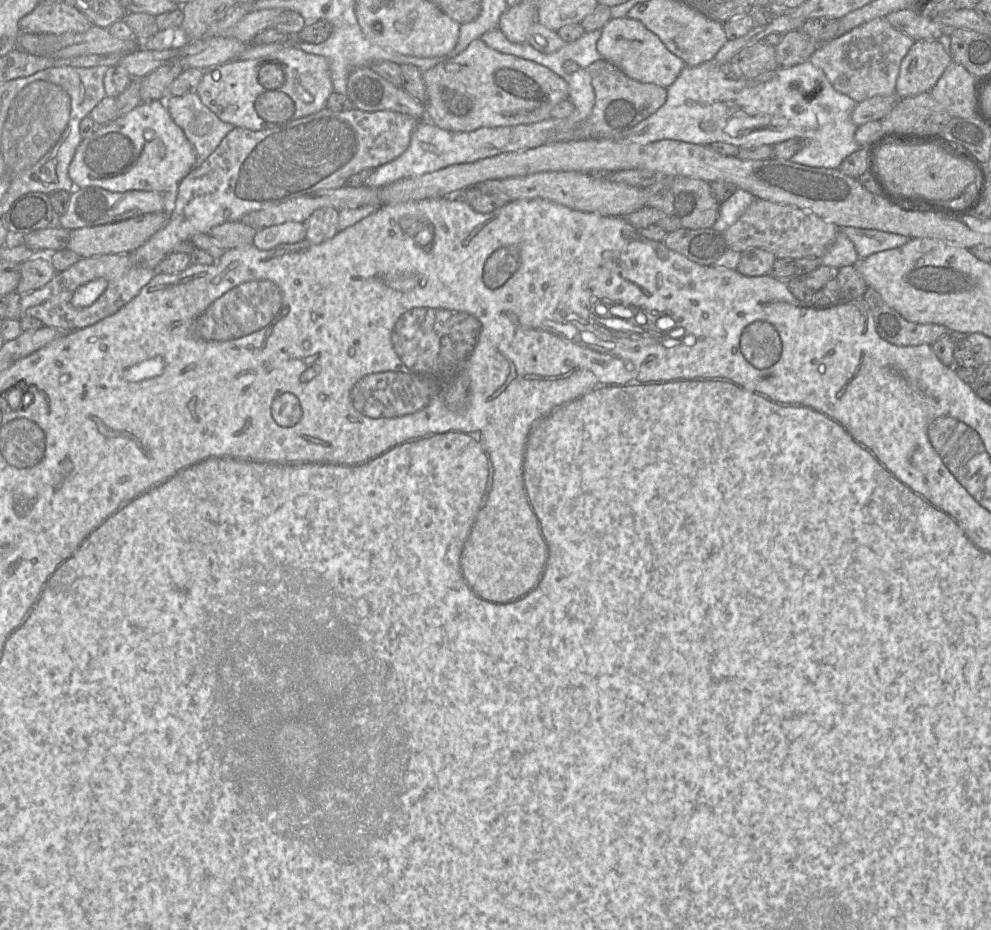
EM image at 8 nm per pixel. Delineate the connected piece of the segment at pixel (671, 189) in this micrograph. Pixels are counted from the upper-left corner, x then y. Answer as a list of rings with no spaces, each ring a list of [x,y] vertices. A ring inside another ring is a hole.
[[[674,178],[644,187],[646,206],[659,209],[680,221],[681,228],[711,228],[716,222],[720,203],[714,197],[710,183],[701,179]]]

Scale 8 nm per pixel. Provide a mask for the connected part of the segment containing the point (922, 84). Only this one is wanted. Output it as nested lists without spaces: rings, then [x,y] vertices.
[[[917,40],[903,58],[896,81],[898,98],[930,92],[952,63],[938,40]]]

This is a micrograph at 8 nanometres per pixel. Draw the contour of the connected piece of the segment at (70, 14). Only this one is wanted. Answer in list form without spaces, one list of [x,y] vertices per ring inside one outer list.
[[[64,1],[39,3],[19,21],[20,33],[83,33],[93,24],[78,9]]]

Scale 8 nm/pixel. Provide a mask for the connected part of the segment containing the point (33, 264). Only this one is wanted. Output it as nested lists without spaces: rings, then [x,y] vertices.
[[[49,255],[30,259],[20,264],[20,280],[16,292],[27,294],[45,286],[57,274]]]

